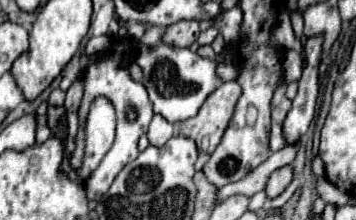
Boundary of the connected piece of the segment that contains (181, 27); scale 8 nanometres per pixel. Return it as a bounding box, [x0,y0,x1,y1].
[164,21,200,47]

